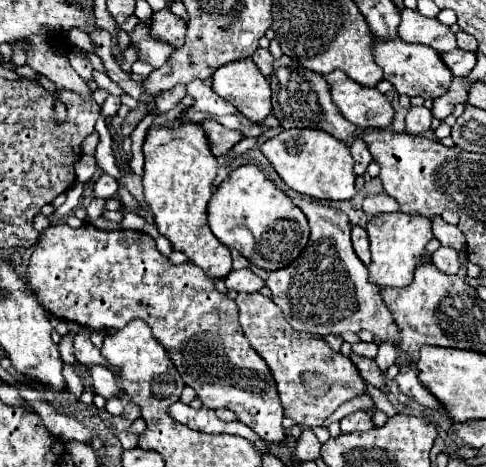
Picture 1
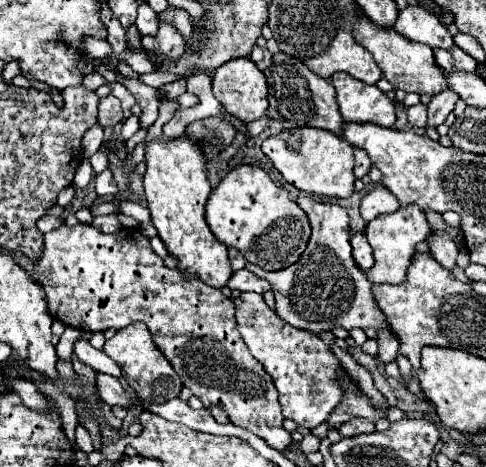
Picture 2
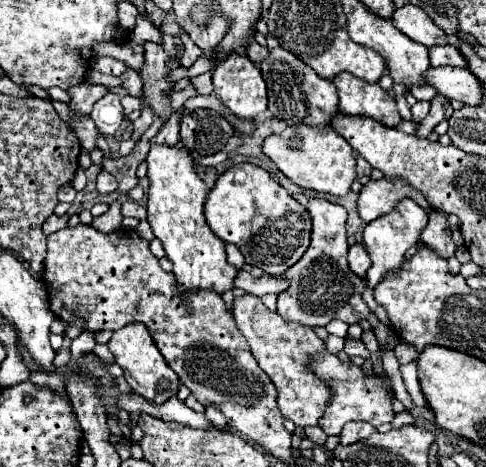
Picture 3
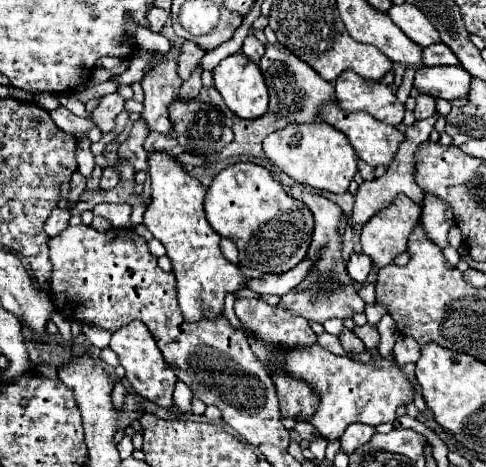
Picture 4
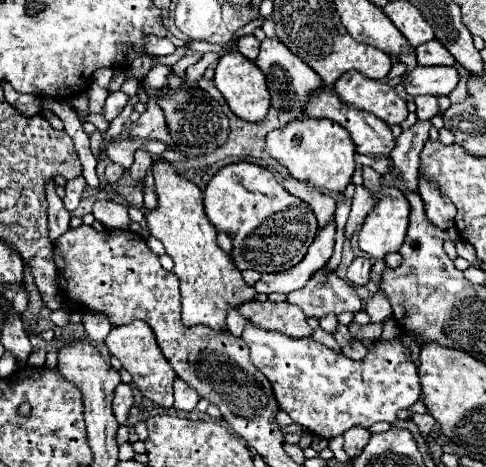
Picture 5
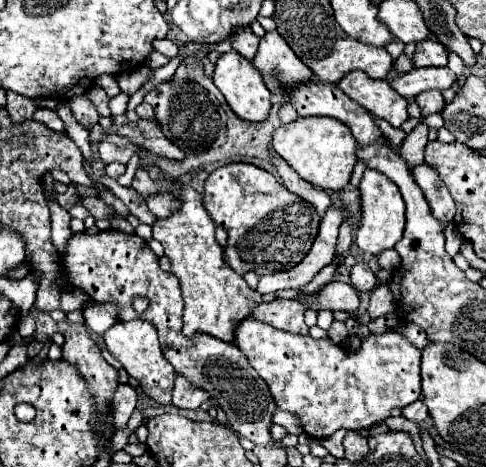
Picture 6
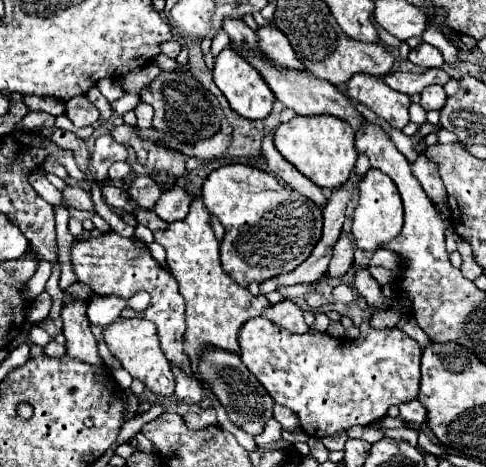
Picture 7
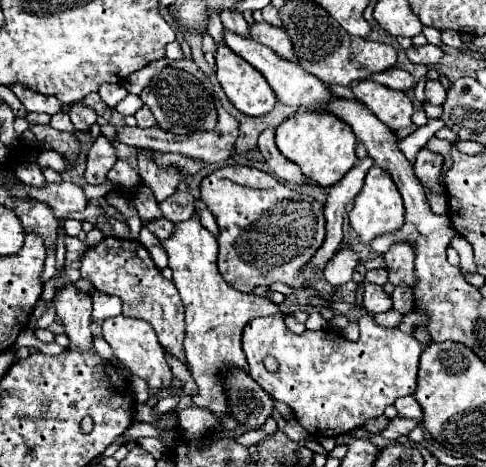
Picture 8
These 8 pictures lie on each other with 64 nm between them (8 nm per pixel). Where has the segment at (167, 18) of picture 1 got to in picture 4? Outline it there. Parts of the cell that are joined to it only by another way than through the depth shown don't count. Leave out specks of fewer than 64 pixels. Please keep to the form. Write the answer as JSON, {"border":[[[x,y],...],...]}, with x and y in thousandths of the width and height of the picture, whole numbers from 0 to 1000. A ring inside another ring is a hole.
{"border":[[[354,94],[354,107],[346,116],[325,116],[325,111],[317,116],[342,128],[317,137],[313,150],[300,158],[300,167],[292,171],[292,188],[300,201],[292,257],[300,261],[309,283],[350,287],[354,266],[346,257],[346,227],[366,206],[374,184],[374,171],[362,154],[362,124],[370,120],[370,99]]]}

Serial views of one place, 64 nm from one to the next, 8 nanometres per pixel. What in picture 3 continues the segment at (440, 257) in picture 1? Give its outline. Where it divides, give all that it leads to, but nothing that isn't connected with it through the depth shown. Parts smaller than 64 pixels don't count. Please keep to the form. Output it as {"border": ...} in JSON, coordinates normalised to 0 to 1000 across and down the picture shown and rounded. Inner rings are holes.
{"border":[[[889,450],[881,458],[881,480],[872,484],[872,497],[864,510],[877,527],[897,535],[905,548],[922,552],[926,544],[938,540],[926,501],[930,501],[930,493],[922,484],[922,458],[905,454],[905,450]]]}

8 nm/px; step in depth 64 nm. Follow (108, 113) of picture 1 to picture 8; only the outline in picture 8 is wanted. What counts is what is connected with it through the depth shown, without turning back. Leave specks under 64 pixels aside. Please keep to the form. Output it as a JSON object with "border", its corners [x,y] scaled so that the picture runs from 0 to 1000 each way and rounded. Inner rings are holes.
{"border":[[[263,201],[263,206],[259,206],[259,210],[239,227],[239,236],[243,236],[251,248],[276,248],[276,244],[284,240],[288,227],[296,227],[292,214],[288,214],[288,206]]]}

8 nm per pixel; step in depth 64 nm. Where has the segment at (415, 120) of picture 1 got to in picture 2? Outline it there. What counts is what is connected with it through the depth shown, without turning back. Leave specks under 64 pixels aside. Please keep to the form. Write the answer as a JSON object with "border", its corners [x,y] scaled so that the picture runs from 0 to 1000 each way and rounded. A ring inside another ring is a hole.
{"border":[[[856,223],[840,231],[840,261],[844,270],[877,270],[877,223]]]}

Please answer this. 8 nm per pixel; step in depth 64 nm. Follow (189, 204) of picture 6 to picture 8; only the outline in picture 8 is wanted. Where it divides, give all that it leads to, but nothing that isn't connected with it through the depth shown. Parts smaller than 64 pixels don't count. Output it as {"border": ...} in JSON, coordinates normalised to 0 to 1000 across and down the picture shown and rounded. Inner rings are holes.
{"border":[[[403,458],[383,475],[366,475],[362,497],[346,514],[333,514],[333,527],[346,544],[346,570],[358,587],[358,612],[366,617],[379,651],[379,754],[395,809],[407,827],[403,844],[395,848],[395,861],[412,874],[428,874],[444,891],[444,899],[457,899],[473,887],[457,797],[469,788],[510,788],[498,754],[502,698],[527,677],[556,677],[568,672],[576,660],[551,638],[502,630],[465,608],[444,570],[449,518],[424,488],[416,488]]]}

